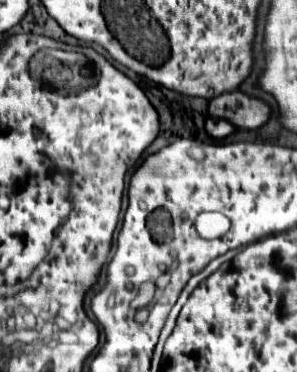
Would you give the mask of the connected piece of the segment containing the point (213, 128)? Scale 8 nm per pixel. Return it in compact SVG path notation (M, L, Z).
M209 117L209 119L207 119L205 129L207 129L207 133L209 133L211 137L215 137L215 139L225 139L225 137L229 137L231 133L237 131L237 127L231 125L229 121L225 121L225 119L215 119L215 117Z

